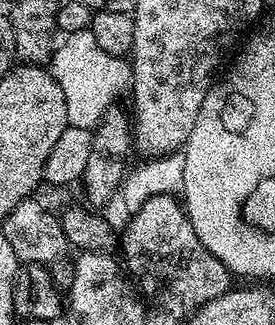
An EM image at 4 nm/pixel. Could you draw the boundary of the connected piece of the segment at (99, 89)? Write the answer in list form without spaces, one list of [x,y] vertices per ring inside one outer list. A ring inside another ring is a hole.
[[[69,34],[65,41],[67,43],[64,46],[54,47],[49,58],[49,69],[57,84],[61,84],[61,92],[65,92],[68,123],[77,128],[94,131],[102,122],[107,109],[116,105],[115,97],[122,90],[128,89],[131,67],[126,57],[115,58],[109,52],[101,52],[101,48],[97,48],[97,40],[90,36]]]

